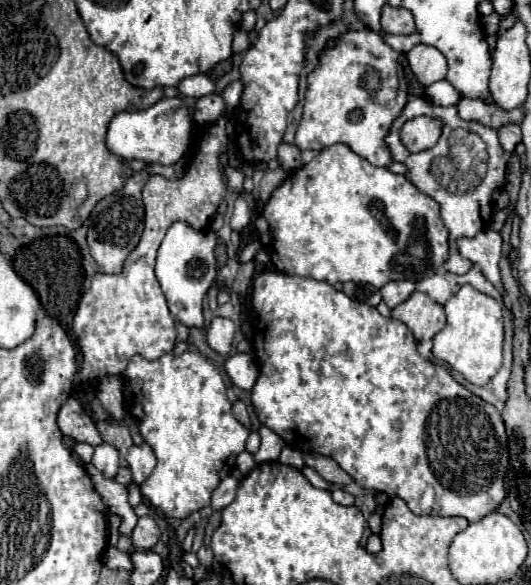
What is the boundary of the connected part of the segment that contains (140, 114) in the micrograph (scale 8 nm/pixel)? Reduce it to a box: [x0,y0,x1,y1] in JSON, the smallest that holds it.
[107,98,191,164]

